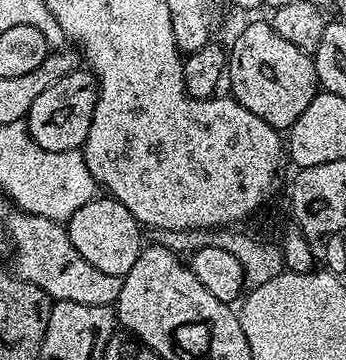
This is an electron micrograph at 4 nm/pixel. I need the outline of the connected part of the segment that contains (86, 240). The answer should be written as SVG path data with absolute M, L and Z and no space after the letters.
M96 195L89 203L85 203L85 207L77 207L77 211L73 211L73 215L65 224L73 247L77 247L77 255L81 255L85 263L89 263L94 269L105 275L124 277L133 267L133 263L137 263L137 255L145 248L144 230L139 220L131 214L129 207L125 207L125 203L121 203L116 197L110 195Z

